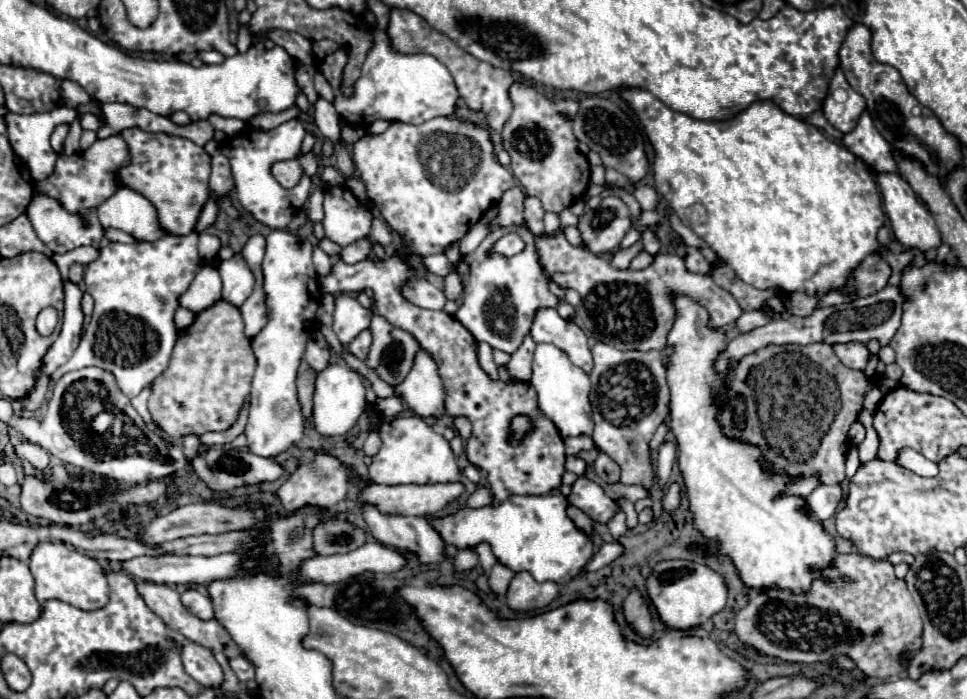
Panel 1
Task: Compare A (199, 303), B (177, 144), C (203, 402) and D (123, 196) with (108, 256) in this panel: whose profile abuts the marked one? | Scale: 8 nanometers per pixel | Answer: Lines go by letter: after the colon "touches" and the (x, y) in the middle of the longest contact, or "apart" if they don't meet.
A: touches (189, 285)
B: touches (179, 234)
C: touches (169, 359)
D: touches (151, 241)

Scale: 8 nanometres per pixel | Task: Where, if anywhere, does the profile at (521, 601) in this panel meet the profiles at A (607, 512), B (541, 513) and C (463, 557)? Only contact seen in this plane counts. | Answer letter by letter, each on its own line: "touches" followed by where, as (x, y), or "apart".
A: apart
B: touches (535, 578)
C: apart

